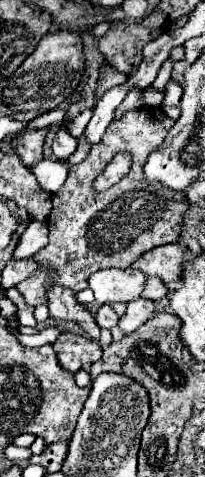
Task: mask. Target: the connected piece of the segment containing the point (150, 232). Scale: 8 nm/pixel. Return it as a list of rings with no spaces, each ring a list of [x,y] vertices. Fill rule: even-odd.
[[[144,106],[142,110],[126,112],[108,126],[104,138],[90,148],[86,160],[68,168],[64,186],[52,194],[54,208],[48,218],[50,242],[34,256],[42,270],[16,284],[16,290],[30,306],[46,304],[46,290],[54,282],[80,292],[88,288],[88,278],[96,270],[128,268],[140,254],[180,238],[182,218],[188,210],[186,194],[168,190],[160,186],[160,182],[148,182],[144,178],[146,158],[152,150],[156,150],[156,146],[160,146],[160,142],[164,142],[172,126],[174,120],[168,118],[158,106]],[[118,152],[128,152],[132,156],[128,174],[104,192],[94,190],[94,180]]]

